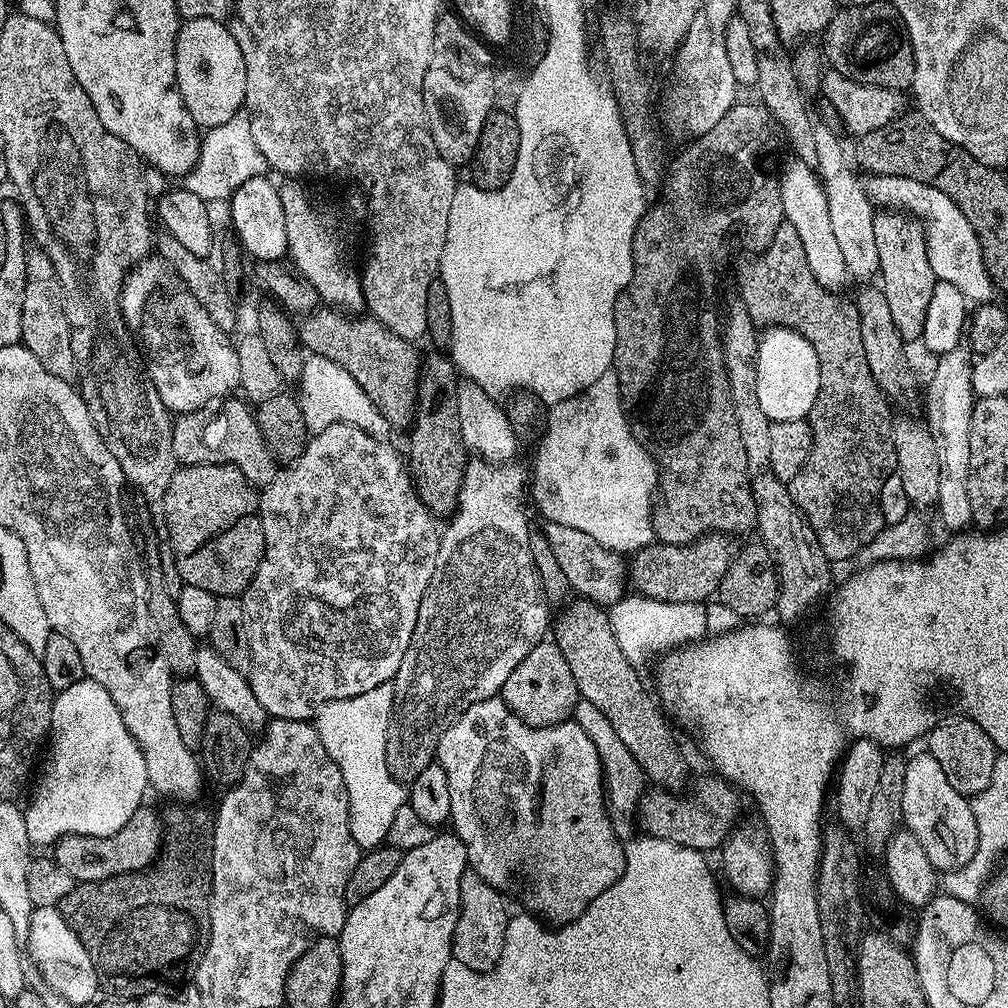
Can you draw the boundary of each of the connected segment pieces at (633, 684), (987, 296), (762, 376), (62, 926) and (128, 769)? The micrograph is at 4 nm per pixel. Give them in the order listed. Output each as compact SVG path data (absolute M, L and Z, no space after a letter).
M583 598L573 599L564 610L554 620L554 642L558 650L562 650L566 663L570 666L570 674L574 674L580 699L594 702L594 706L598 706L598 710L602 710L602 714L610 718L614 734L618 734L618 738L626 742L626 750L634 754L645 777L653 785L669 790L679 789L683 785L680 783L684 780L684 771L688 764L672 741L672 734L660 714L661 709L653 693L651 696L644 689L637 669L622 654L618 639L608 621L607 611L601 605Z
M869 175L867 179L863 181L863 188L873 205L884 210L907 212L923 226L930 270L934 270L939 283L962 290L965 300L973 305L987 304L993 299L994 281L984 265L974 226L966 222L966 214L958 210L956 203L945 192L926 182L914 182L914 178Z
M772 326L765 332L768 333L764 337L759 337L754 357L758 406L762 406L771 421L805 419L814 406L814 398L818 398L818 354L814 354L814 346L794 330Z
M42 906L32 909L32 917L26 933L26 952L31 963L35 964L51 989L58 990L58 994L62 994L66 1002L70 1002L73 1006L80 1006L80 1004L90 1003L92 999L93 1001L97 999L98 985L94 962L86 946L82 946L78 934L70 930L59 907Z
M82 679L74 682L74 686L70 686L70 690L62 690L55 693L52 701L52 731L50 733L50 748L52 744L52 757L48 760L48 765L44 768L44 777L40 781L37 779L36 793L32 796L28 808L23 809L24 821L26 822L26 834L28 835L28 843L33 846L39 844L55 845L61 836L109 836L118 830L122 830L122 826L126 826L126 822L130 822L130 818L145 803L144 791L149 791L150 785L148 775L146 774L146 758L142 756L142 750L138 746L138 742L130 734L130 730L126 730L126 722L122 722L122 714L118 710L118 706L114 702L114 698L110 698L110 694L98 682L90 679Z

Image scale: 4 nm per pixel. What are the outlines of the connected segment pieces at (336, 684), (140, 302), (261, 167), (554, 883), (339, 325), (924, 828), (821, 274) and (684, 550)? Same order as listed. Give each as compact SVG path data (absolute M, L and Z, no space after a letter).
M349 424L326 426L326 430L315 433L309 439L307 446L304 448L304 453L298 459L291 461L285 468L288 468L285 472L284 469L277 471L276 477L269 484L263 485L260 492L260 521L262 522L262 534L264 535L264 557L260 560L260 565L250 582L250 586L242 594L244 621L246 622L246 634L250 642L250 658L252 659L250 683L254 690L254 695L258 697L258 702L262 702L262 706L267 710L269 717L278 720L311 721L323 704L329 704L342 698L354 698L358 694L366 694L366 690L374 690L374 686L382 686L396 679L396 671L402 666L402 658L410 646L410 638L414 634L414 626L418 622L418 606L422 606L422 594L426 594L426 586L434 574L434 562L438 558L441 529L439 527L436 528L437 521L432 513L428 511L428 507L420 501L420 495L416 493L416 485L412 483L411 475L406 467L405 457L401 453L399 456L386 441L379 440L376 434L362 430L358 426L350 426Z
M159 254L149 255L124 277L120 312L129 329L138 337L143 359L144 356L148 359L146 375L169 412L196 414L211 400L223 401L239 389L235 343L229 333L222 331L214 318L206 314L198 298L190 294L186 282L178 278L176 271Z
M243 107L222 126L212 127L201 137L198 162L184 178L184 186L209 204L229 199L234 190L250 178L265 175L269 166L254 143L248 109Z
M494 695L488 700L483 700L463 709L441 731L440 741L436 743L435 763L440 764L442 770L446 770L446 778L450 781L450 814L452 815L450 828L465 846L469 869L476 872L484 881L499 888L505 887L504 884L511 872L524 871L525 876L529 878L528 884L530 886L529 906L527 905L527 907L542 920L549 922L551 925L559 926L578 919L585 912L586 906L599 894L609 889L624 872L624 844L616 836L611 818L608 815L604 769L600 767L600 755L594 750L594 742L590 742L588 735L575 722L535 728L522 723L514 713L508 711L503 699L499 695Z
M331 306L317 307L315 312L309 312L299 321L298 335L301 345L311 355L321 356L346 370L362 390L366 390L366 398L380 412L381 421L392 428L411 429L412 421L416 415L416 391L420 381L420 365L422 363L422 352L419 352L417 345L406 338L398 338L382 322L373 320L367 314L349 314L341 312L340 309Z
M927 750L921 752L921 756L911 757L906 766L906 783L902 789L902 824L907 831L914 834L914 838L918 838L918 842L922 842L926 858L930 858L935 868L945 874L966 866L974 858L978 846L978 822L974 818L969 797L958 794L958 790L950 786L942 766L938 766L938 758L934 758Z
M798 158L785 166L778 177L780 193L782 194L782 210L784 219L794 230L798 230L798 238L802 238L802 250L806 254L806 266L810 266L810 274L823 288L839 293L840 287L850 280L846 262L843 261L841 247L834 238L830 226L830 212L827 209L827 196L821 184L821 179L806 162Z
M712 533L690 544L653 542L633 553L629 561L629 583L643 597L674 603L707 603L718 591L723 574L729 569L734 547L727 535Z

